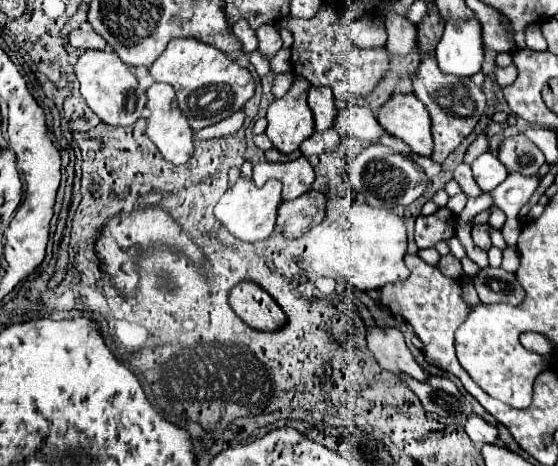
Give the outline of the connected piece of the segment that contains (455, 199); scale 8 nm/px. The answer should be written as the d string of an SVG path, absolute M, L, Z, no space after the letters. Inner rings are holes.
M462 192L462 194L458 194L458 196L452 196L452 198L448 200L446 208L448 208L448 210L452 210L452 214L460 214L460 212L464 210L466 200L468 200L468 196Z

